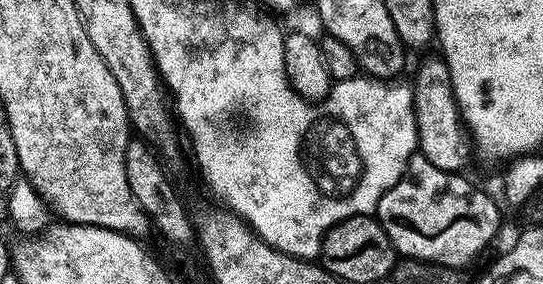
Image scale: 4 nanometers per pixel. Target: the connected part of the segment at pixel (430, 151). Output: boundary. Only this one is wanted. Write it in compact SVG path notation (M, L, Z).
M442 56L427 58L415 70L413 81L415 95L415 123L419 137L418 153L424 154L437 168L448 172L459 172L467 162L469 138L465 133L462 119L459 117L459 106L455 103L455 93L451 87L449 68Z

